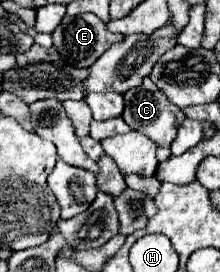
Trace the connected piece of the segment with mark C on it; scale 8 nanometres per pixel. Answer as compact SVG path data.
M143 78L139 88L125 94L123 120L131 130L145 134L157 146L169 146L177 136L177 126L185 120L185 114L163 96L151 78Z

